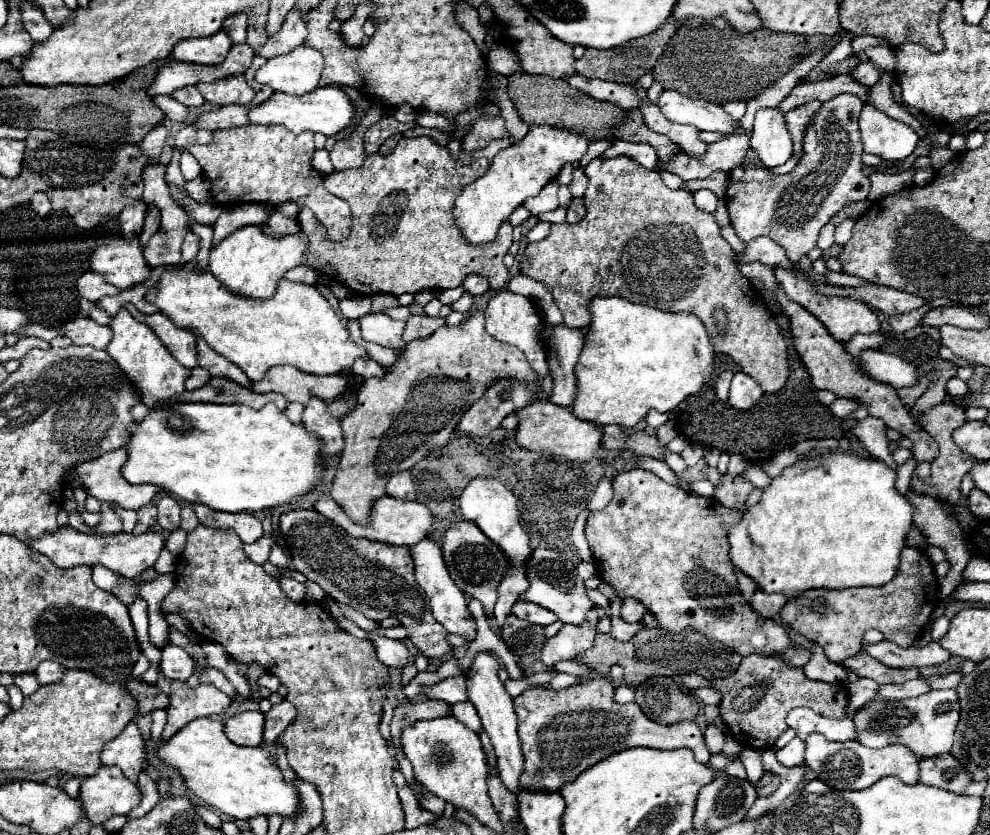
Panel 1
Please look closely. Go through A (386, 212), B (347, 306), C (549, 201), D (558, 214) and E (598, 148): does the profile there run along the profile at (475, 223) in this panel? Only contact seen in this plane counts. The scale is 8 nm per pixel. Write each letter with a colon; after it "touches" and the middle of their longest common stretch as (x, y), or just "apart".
A: touches (470, 183)
B: apart
C: touches (539, 193)
D: apart
E: touches (586, 152)

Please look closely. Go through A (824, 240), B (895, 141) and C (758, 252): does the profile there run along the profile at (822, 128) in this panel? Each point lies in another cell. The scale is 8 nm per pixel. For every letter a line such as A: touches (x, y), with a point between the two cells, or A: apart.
A: touches (820, 232)
B: touches (859, 128)
C: touches (778, 245)

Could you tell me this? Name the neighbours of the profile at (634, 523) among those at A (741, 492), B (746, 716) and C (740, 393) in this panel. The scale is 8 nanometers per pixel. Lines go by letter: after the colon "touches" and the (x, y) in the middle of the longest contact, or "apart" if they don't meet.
A: touches (727, 505)
B: touches (776, 657)
C: apart

